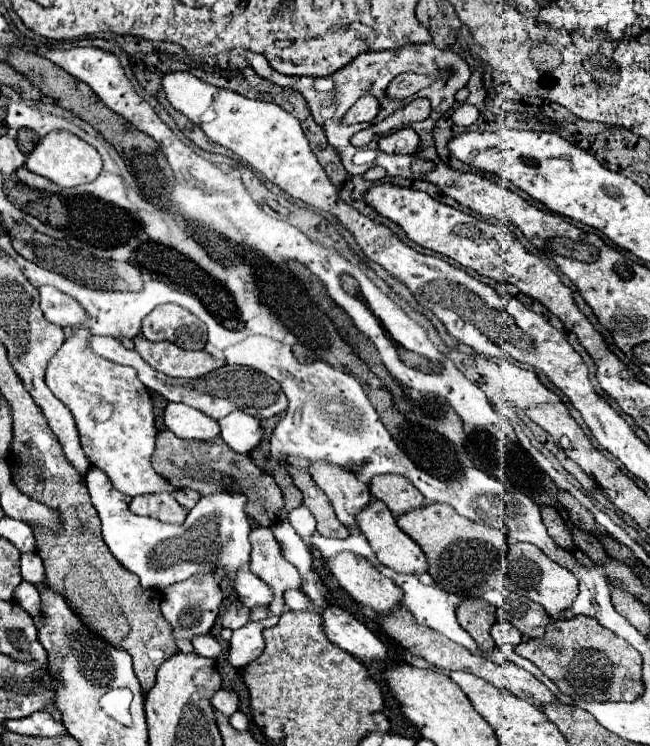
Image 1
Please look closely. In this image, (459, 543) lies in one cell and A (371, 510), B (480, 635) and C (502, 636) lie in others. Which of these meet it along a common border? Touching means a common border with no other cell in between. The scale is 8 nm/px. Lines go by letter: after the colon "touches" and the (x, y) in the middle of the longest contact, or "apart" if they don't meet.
A: touches (414, 541)
B: touches (473, 599)
C: apart

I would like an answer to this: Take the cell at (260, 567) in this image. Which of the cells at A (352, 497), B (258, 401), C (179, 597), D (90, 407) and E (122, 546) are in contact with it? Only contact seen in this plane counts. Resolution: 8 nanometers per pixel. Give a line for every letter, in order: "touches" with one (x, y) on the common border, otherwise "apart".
A: apart
B: apart
C: apart
D: apart
E: touches (255, 573)

